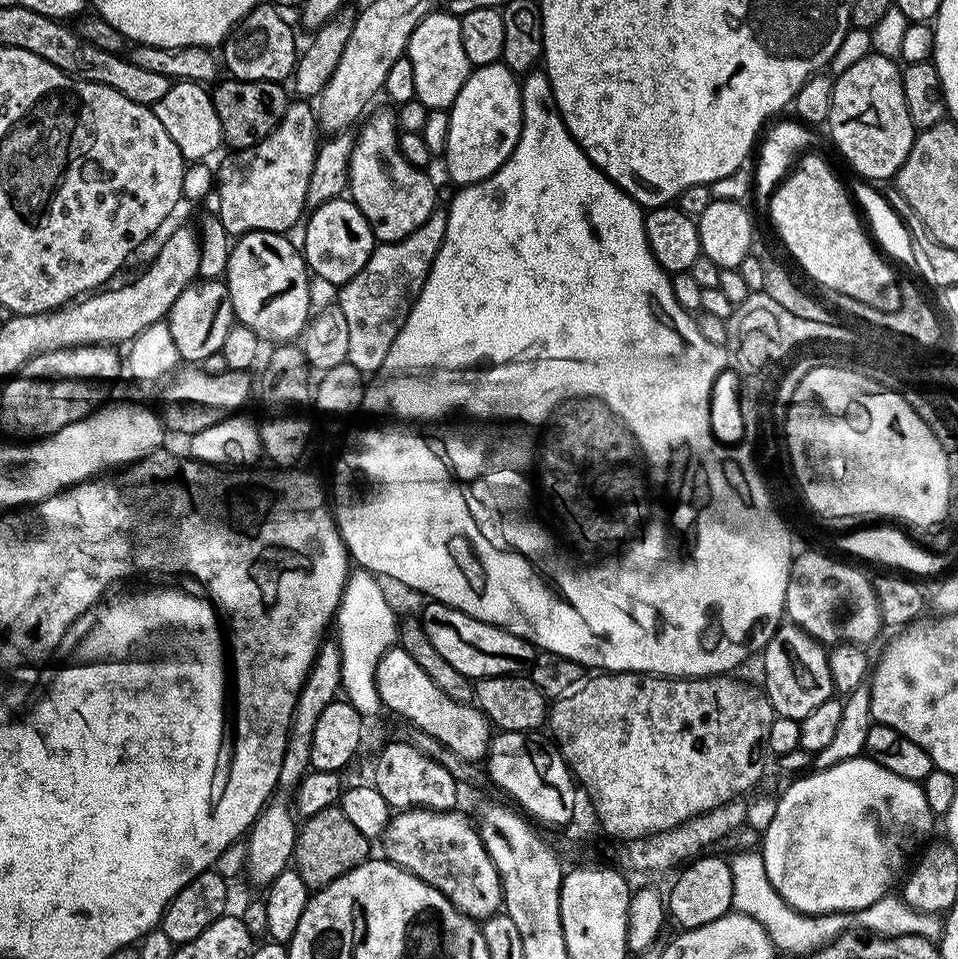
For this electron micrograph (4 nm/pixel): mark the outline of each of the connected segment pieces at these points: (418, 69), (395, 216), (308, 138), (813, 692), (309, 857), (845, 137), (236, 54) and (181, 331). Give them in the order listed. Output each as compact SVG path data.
M443 10L427 12L422 22L414 26L414 34L410 34L406 55L410 58L410 66L414 66L416 99L430 110L451 109L474 67L466 58L466 46L462 46L460 17Z
M376 112L370 116L363 121L364 129L355 133L356 145L350 158L348 192L358 210L362 210L370 222L370 230L377 241L401 240L418 230L426 218L430 218L437 207L436 188L427 171L415 168L400 153L397 117L388 112Z
M289 103L282 122L262 142L229 151L220 169L215 169L214 196L220 199L218 218L229 237L239 238L247 232L284 234L289 231L287 228L301 223L306 212L306 185L310 183L318 147L318 112L308 104L311 103Z
M791 622L781 623L762 651L766 660L766 680L762 687L776 716L801 721L818 710L822 702L833 699L834 689L825 645L807 636L801 628Z
M338 806L328 807L299 825L294 853L295 871L299 872L309 890L319 890L369 859L368 844L369 837L363 836L358 826L354 826Z
M877 54L862 58L862 62L850 66L841 76L835 77L832 86L832 105L826 125L832 131L836 148L848 159L848 164L857 172L858 177L868 182L876 180L891 181L896 172L906 162L910 146L916 141L917 128L913 126L910 110L906 110L906 94L902 94L902 68L895 59Z
M257 2L246 15L233 26L222 45L222 64L233 80L275 80L284 82L296 69L298 44L290 25L284 21L285 13L275 3Z
M198 278L190 286L186 286L182 294L178 294L174 306L170 306L166 321L181 361L203 362L210 358L210 354L219 352L222 342L226 342L226 334L230 334L234 323L227 283L223 279Z

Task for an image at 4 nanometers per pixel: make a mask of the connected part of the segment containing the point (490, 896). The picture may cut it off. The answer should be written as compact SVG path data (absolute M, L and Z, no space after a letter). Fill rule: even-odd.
M430 808L397 811L384 829L383 855L419 880L432 884L459 912L482 922L487 916L501 911L504 888L498 870L480 840L477 825L456 811Z

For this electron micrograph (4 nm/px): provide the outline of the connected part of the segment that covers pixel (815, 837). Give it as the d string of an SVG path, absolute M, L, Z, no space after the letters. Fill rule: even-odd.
M859 756L838 762L829 769L812 770L809 776L798 777L776 800L773 821L762 832L765 873L785 903L807 916L861 911L889 895L896 875L905 871L904 852L900 849L896 828L904 832L912 827L928 828L932 820L934 814L928 808L923 787L917 781L886 770L877 760ZM863 820L868 820L872 827L869 832L860 828ZM880 823L883 826L882 836L876 829Z

